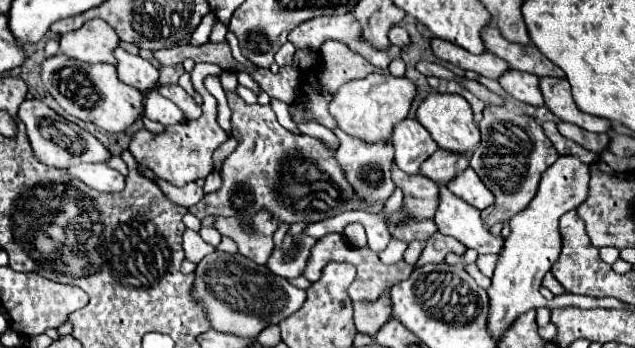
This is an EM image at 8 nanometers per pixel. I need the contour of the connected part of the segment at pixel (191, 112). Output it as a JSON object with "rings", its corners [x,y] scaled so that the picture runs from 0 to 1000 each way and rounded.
{"rings":[[[250,244],[247,261],[250,261],[257,279],[263,279],[266,290],[272,290],[272,296],[291,325],[294,342],[310,342],[310,336],[317,330],[317,307],[304,290],[304,279],[298,279],[298,273],[288,261],[288,250],[282,250],[282,244]]]}

